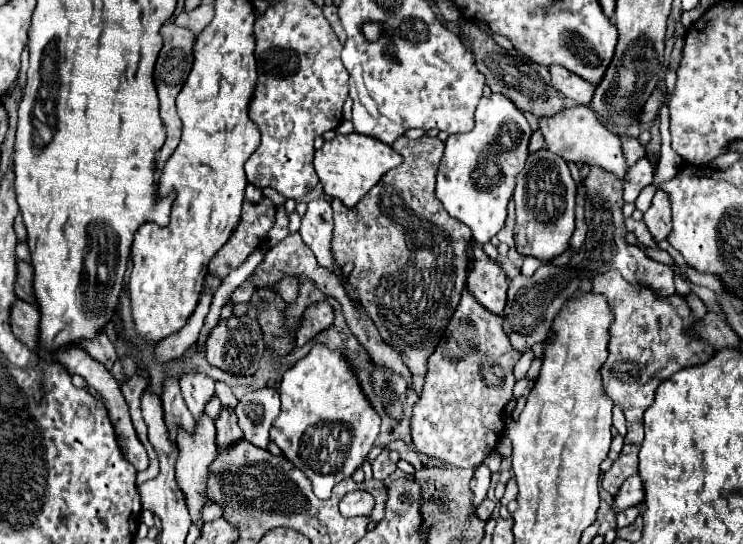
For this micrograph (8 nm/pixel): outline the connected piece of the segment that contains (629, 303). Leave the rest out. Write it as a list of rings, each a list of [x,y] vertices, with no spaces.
[[[619,271],[597,275],[593,279],[591,293],[603,295],[613,313],[609,331],[609,357],[601,367],[601,377],[607,397],[623,409],[627,419],[625,445],[611,469],[605,471],[601,479],[603,489],[611,495],[617,495],[621,483],[637,473],[637,453],[643,443],[643,411],[653,403],[657,385],[683,367],[705,363],[713,355],[713,347],[687,335],[687,327],[695,317],[689,311],[685,299],[679,295],[659,299],[659,295],[651,295],[647,287],[631,287],[631,283],[627,283]]]

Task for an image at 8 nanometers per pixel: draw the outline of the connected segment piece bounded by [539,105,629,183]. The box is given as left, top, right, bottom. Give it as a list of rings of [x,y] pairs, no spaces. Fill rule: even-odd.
[[[585,105],[565,107],[563,111],[551,115],[551,119],[539,119],[539,131],[545,137],[547,149],[555,151],[565,161],[575,161],[575,163],[587,163],[587,165],[601,167],[601,169],[613,173],[621,183],[625,181],[629,165],[627,165],[627,159],[623,155],[621,139],[597,119],[593,109],[589,109]]]

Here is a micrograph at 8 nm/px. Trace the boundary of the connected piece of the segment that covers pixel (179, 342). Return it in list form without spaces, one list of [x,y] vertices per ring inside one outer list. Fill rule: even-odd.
[[[203,293],[199,303],[197,303],[197,309],[193,311],[193,315],[189,317],[189,321],[185,323],[183,329],[179,329],[177,333],[165,337],[159,347],[157,347],[157,357],[161,357],[163,353],[167,353],[167,359],[171,359],[173,355],[183,355],[183,351],[187,351],[197,339],[199,339],[199,333],[203,329],[203,321],[207,317],[207,311],[209,311],[209,303],[211,303],[211,293]]]

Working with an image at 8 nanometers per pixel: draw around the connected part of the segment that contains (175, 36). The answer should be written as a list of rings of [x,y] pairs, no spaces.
[[[167,21],[161,27],[159,33],[163,37],[163,49],[159,51],[159,57],[157,57],[157,63],[155,63],[155,87],[157,87],[157,93],[159,93],[161,119],[163,119],[163,127],[165,127],[165,135],[167,135],[161,151],[155,157],[155,165],[161,169],[163,163],[175,151],[175,147],[179,145],[181,121],[179,121],[177,111],[175,111],[175,97],[179,95],[179,91],[181,91],[181,87],[183,87],[189,71],[191,71],[191,65],[193,65],[193,41],[195,41],[195,35],[193,35],[193,31],[187,31],[185,27],[179,27],[179,25],[171,23],[171,21]]]

